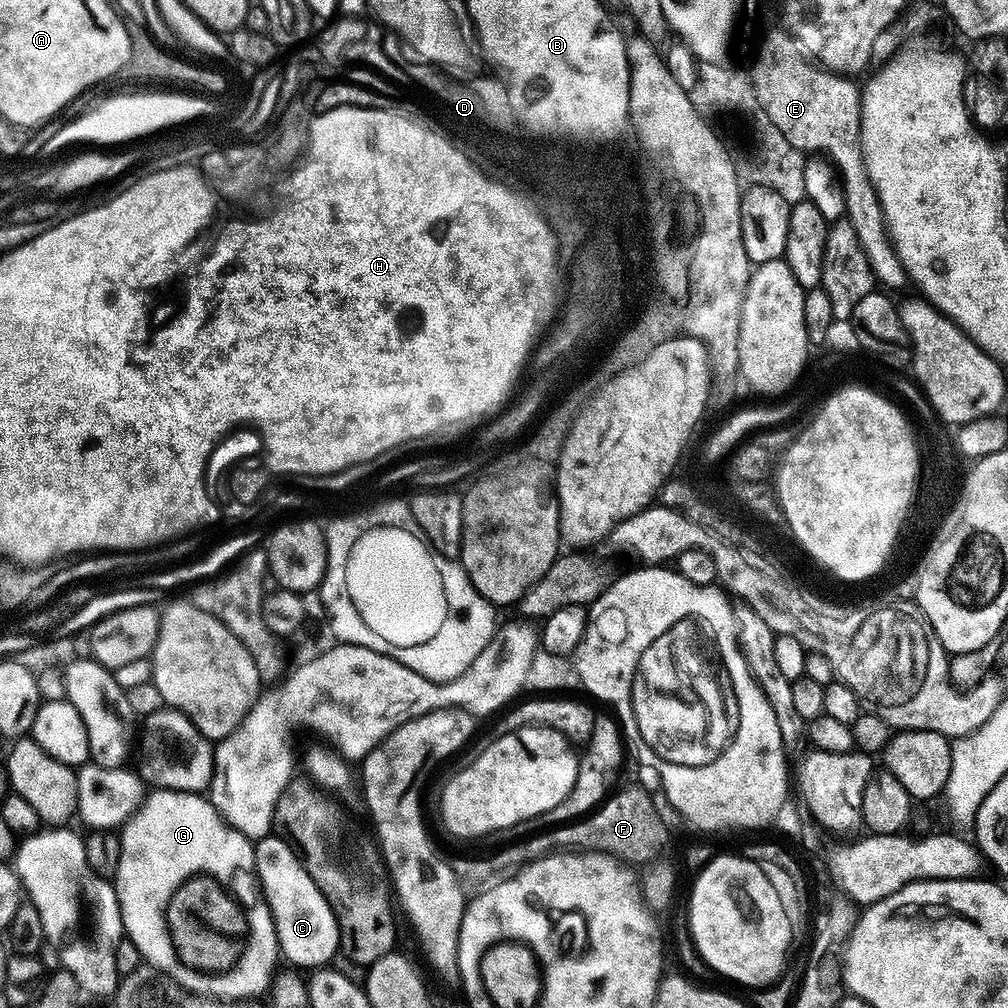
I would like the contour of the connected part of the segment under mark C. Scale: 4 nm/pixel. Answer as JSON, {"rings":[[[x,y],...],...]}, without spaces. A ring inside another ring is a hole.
{"rings":[[[269,834],[263,836],[254,844],[256,850],[256,878],[260,881],[260,890],[264,894],[264,901],[268,904],[270,914],[274,918],[276,927],[276,937],[280,943],[280,955],[286,961],[289,960],[297,969],[319,970],[325,966],[331,965],[335,956],[340,952],[340,927],[336,921],[334,910],[330,910],[330,902],[314,886],[314,878],[306,874],[300,859],[296,857],[295,850],[285,842],[281,836]]]}

